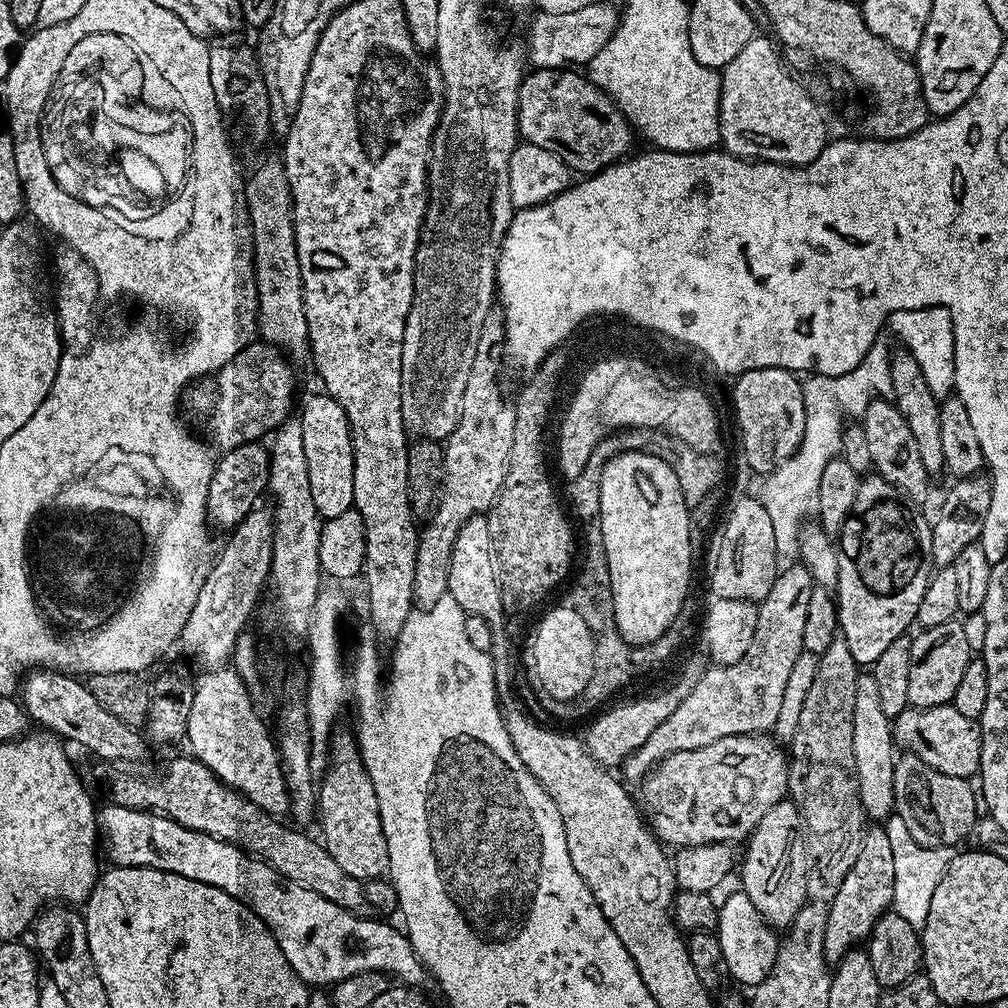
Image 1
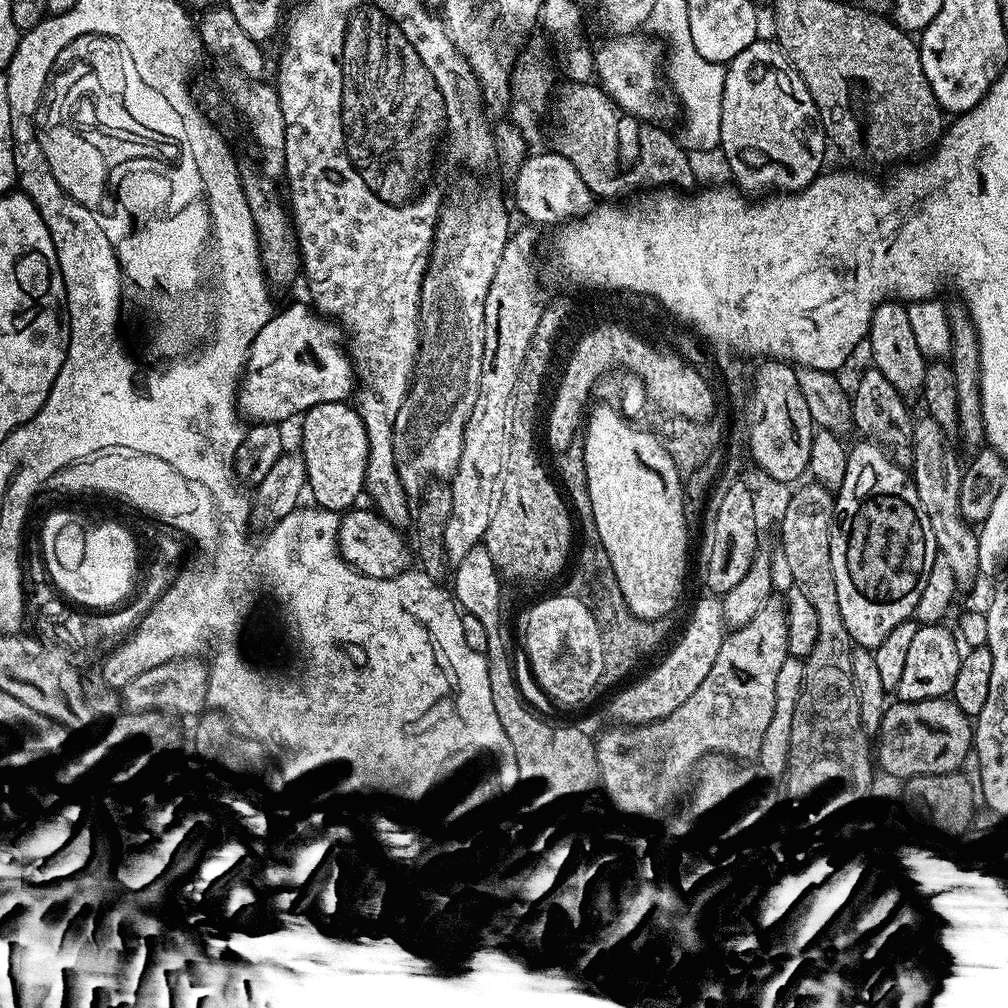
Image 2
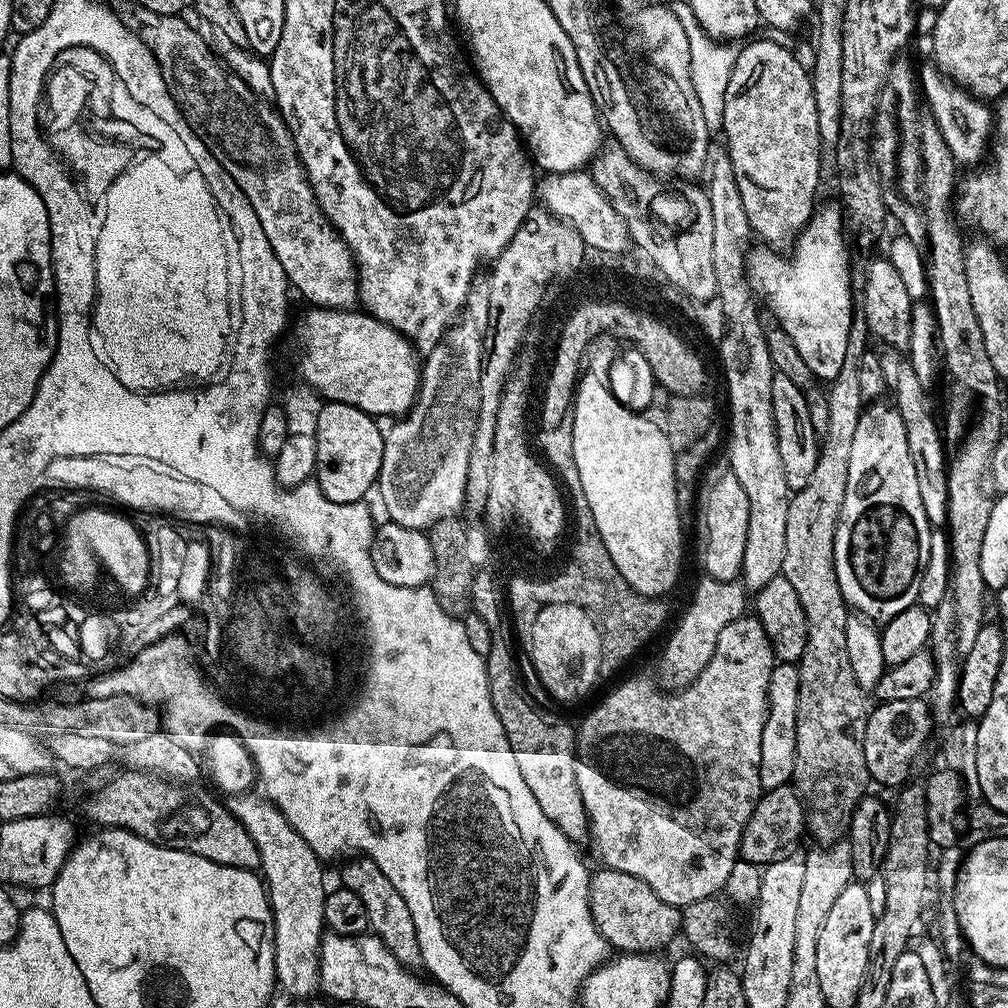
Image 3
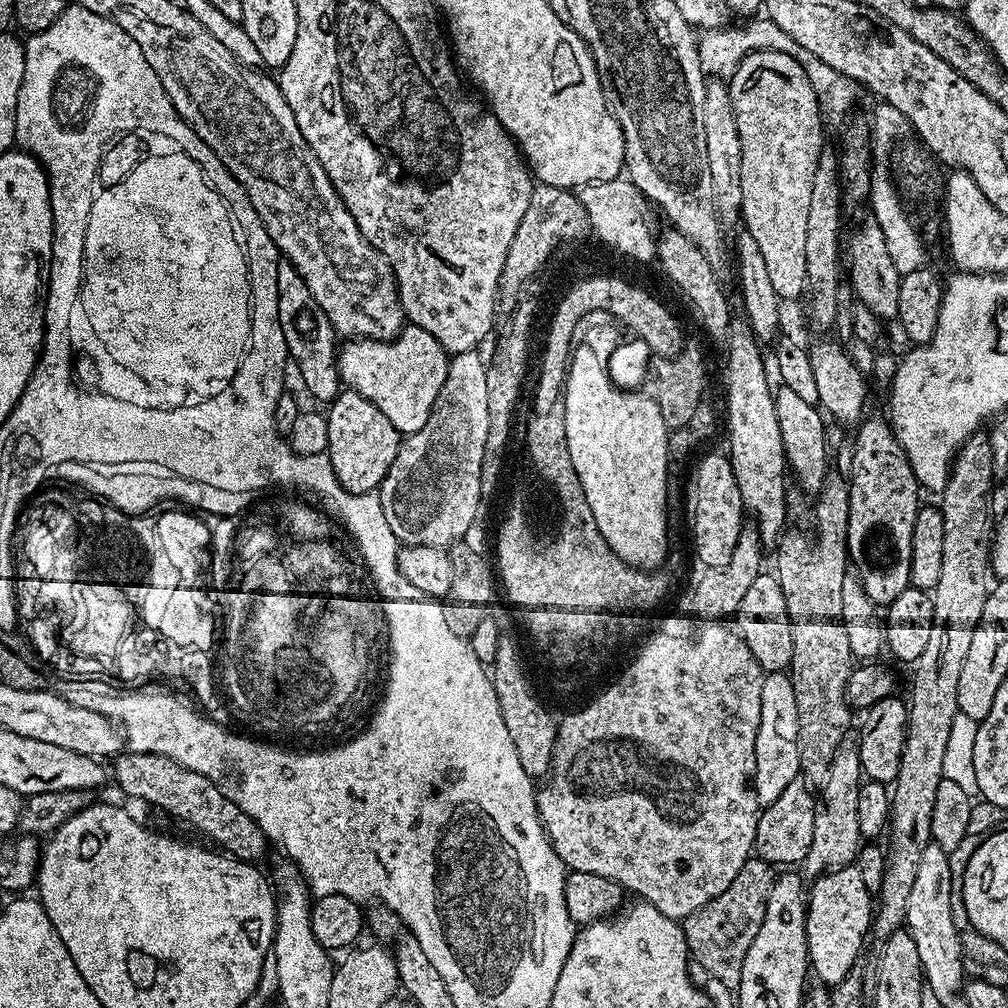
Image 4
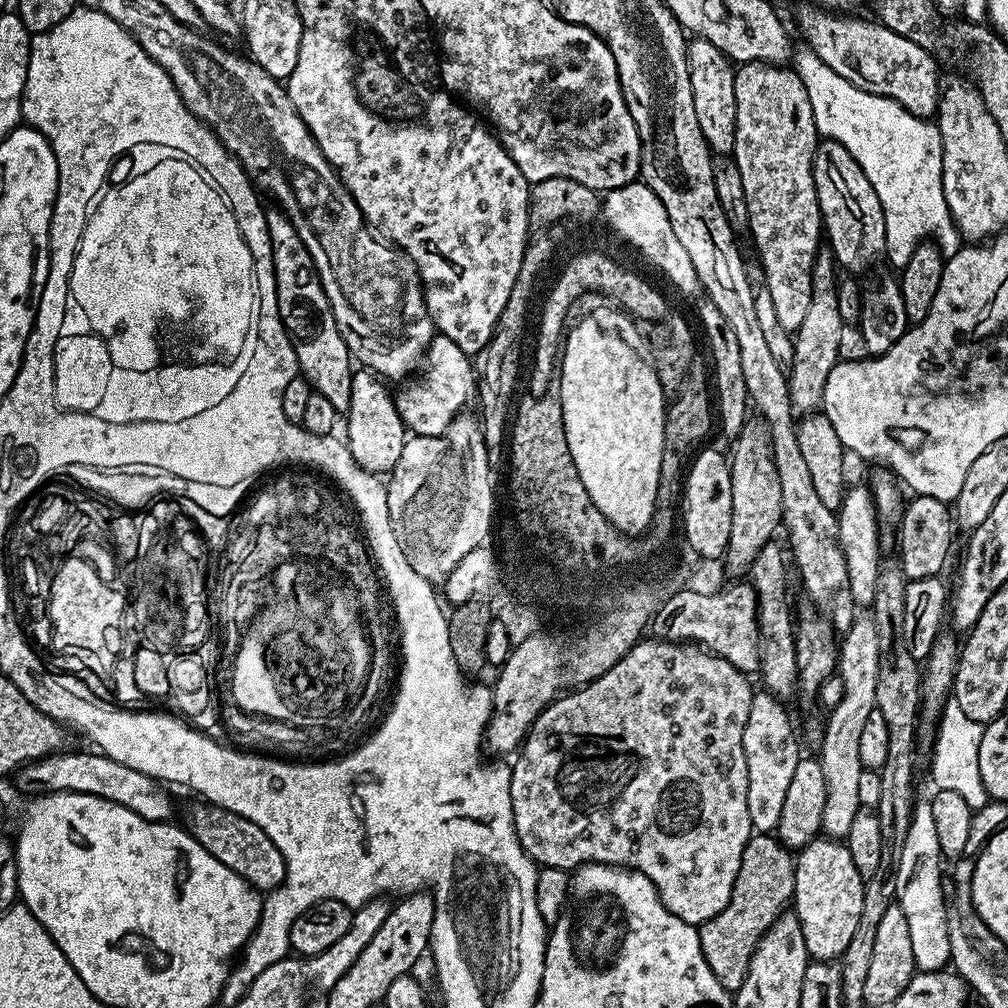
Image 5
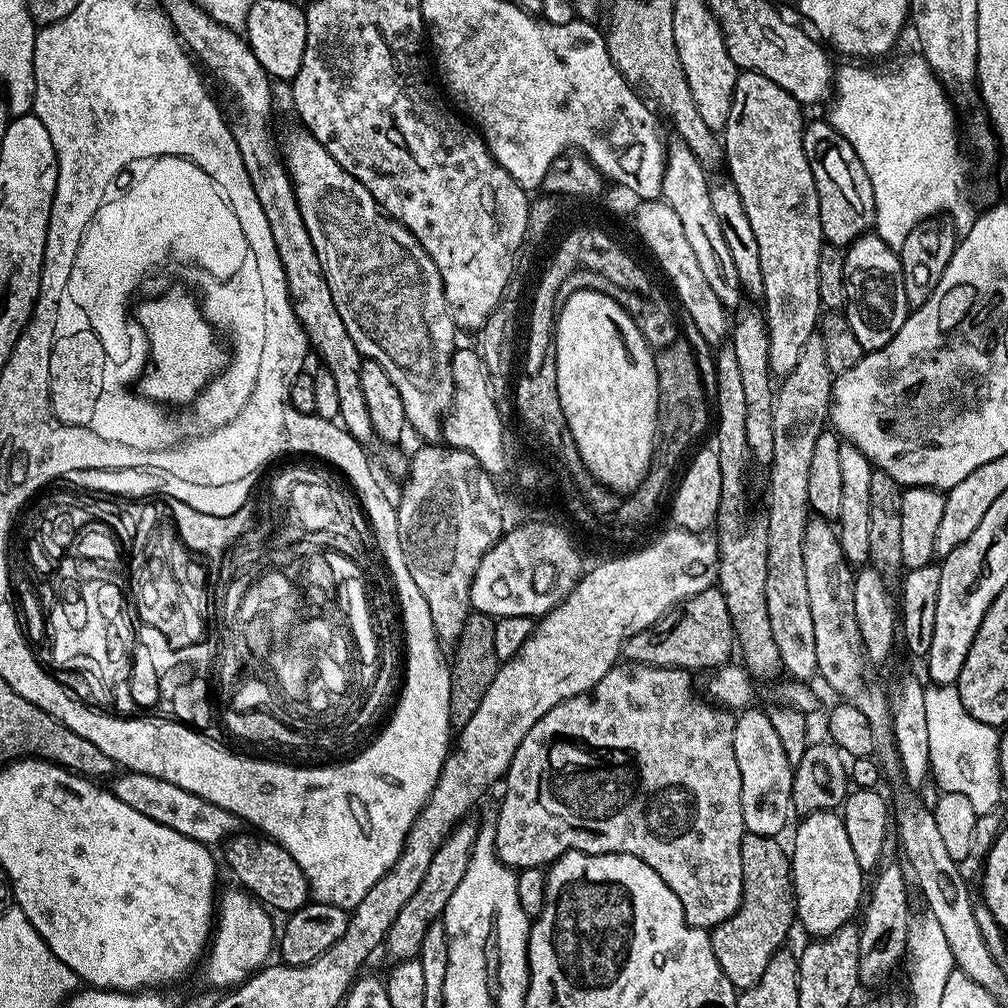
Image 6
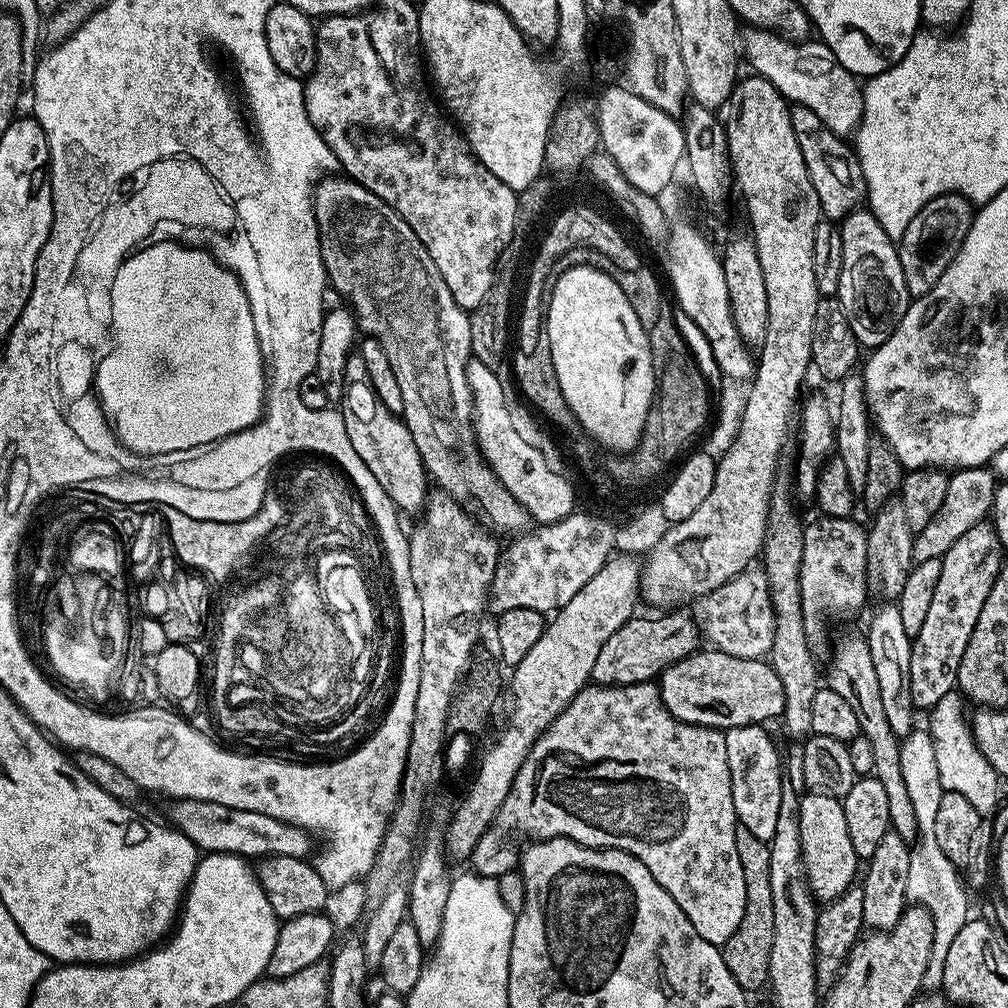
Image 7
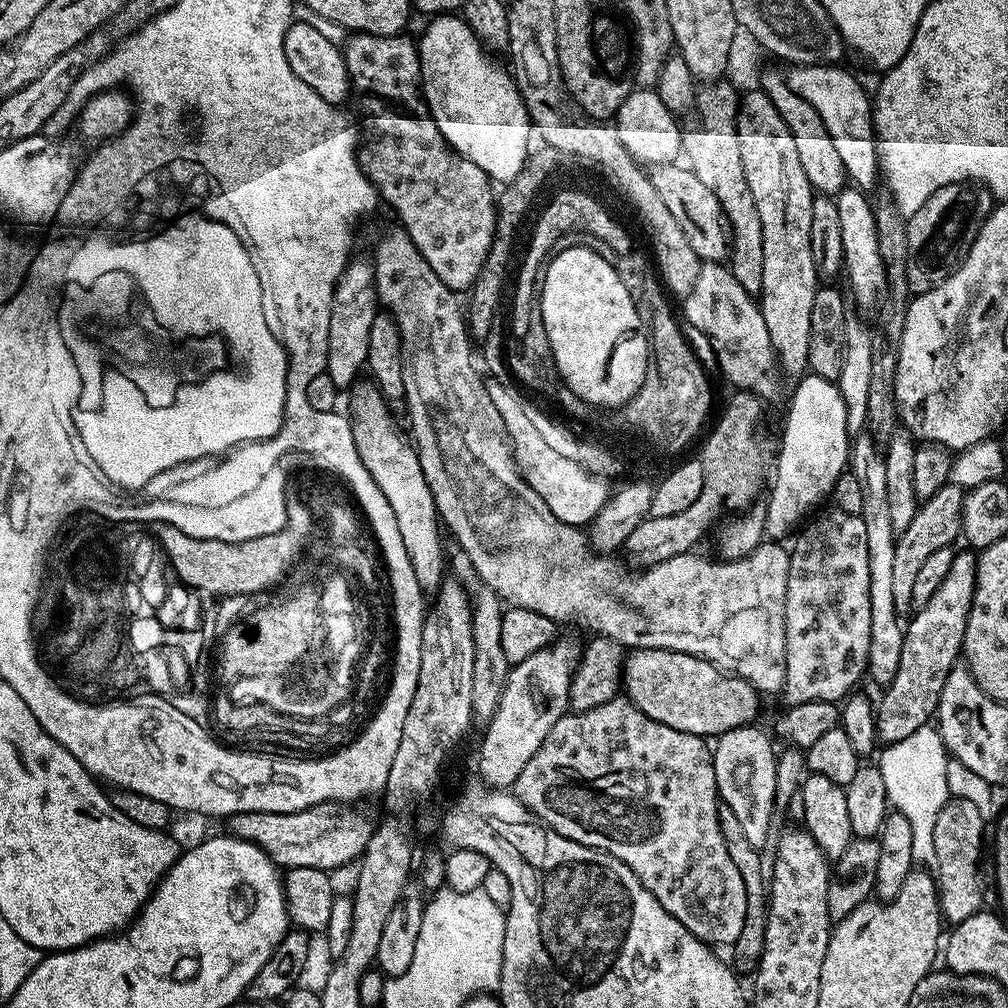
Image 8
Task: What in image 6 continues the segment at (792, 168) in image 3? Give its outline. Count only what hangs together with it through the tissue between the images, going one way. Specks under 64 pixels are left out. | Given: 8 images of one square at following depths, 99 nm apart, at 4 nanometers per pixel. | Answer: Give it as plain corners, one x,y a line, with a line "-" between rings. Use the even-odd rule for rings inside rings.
741,71
736,77
734,98
730,106
730,118
722,130
724,146
723,163
728,164
727,175
746,206
746,218
750,218
750,227
758,237
758,255
762,257
762,282
764,295
762,311
768,326
768,361
773,377
785,378
794,370
798,358
802,355
802,346
817,331
822,315
818,298
818,262
820,252
826,247
822,234
822,222
818,210
818,190
814,186
814,174
810,170
808,156
804,153
804,126
802,105
790,95
778,82
770,82
757,72

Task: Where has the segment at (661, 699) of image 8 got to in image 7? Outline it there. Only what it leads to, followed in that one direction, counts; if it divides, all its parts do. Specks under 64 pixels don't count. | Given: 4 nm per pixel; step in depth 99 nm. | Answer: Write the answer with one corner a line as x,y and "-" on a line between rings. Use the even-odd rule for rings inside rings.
715,648
705,649
665,668
658,678
660,696
676,720
728,731
738,726
763,725
770,718
779,719
783,715
784,688
767,661
736,658

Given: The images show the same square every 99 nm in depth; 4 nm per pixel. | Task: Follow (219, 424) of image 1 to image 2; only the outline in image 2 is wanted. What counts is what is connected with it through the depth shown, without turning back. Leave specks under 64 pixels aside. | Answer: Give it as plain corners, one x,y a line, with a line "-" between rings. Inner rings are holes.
307,303
304,304
292,304
281,312
279,309
266,322
266,326
258,330
254,342
248,347
244,375
240,377
240,387
236,394
236,407
245,421
279,425
280,420
288,420
296,415
299,417
314,406
326,402
344,402
353,395
353,361
341,345
341,349
336,345
340,336
342,337
341,329
335,323
317,315

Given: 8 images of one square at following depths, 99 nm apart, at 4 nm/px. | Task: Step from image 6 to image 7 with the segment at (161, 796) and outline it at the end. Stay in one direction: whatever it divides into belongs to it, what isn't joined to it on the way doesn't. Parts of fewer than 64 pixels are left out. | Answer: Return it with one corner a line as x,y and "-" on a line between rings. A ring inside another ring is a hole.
172,800
169,805
167,823
177,832
186,834
186,838
204,854
221,852
245,858
285,856
302,860
309,855
308,851
313,851
314,840
307,830
270,818
270,814
258,814
258,810
234,810
234,806
201,800

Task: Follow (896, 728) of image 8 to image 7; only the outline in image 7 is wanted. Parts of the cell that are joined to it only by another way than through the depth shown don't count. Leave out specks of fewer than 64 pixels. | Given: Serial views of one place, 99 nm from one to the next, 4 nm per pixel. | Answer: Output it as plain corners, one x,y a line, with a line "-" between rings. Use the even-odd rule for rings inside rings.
981,522
974,525
970,530
966,530
966,534
962,534
962,538
958,538
958,542
954,542
954,546
950,546
950,550
946,550
946,554
940,557
940,561
942,562
942,574
938,577
938,587
934,589
934,599
930,601
930,610
926,614
926,622
922,625
922,630
920,630
916,636
912,637
910,690
912,691
913,705
915,705
917,709
924,708
924,710
931,710
946,694
950,694
957,687
956,675
958,674
958,666
962,662
962,654
966,654
966,642
970,642
970,634
974,630
974,622
978,622
978,614
982,614
982,606
986,602
986,598
998,578
1001,566
1006,562
1006,556
1003,556
1000,551
1002,551
1002,545
999,538
996,537
996,529
987,523

